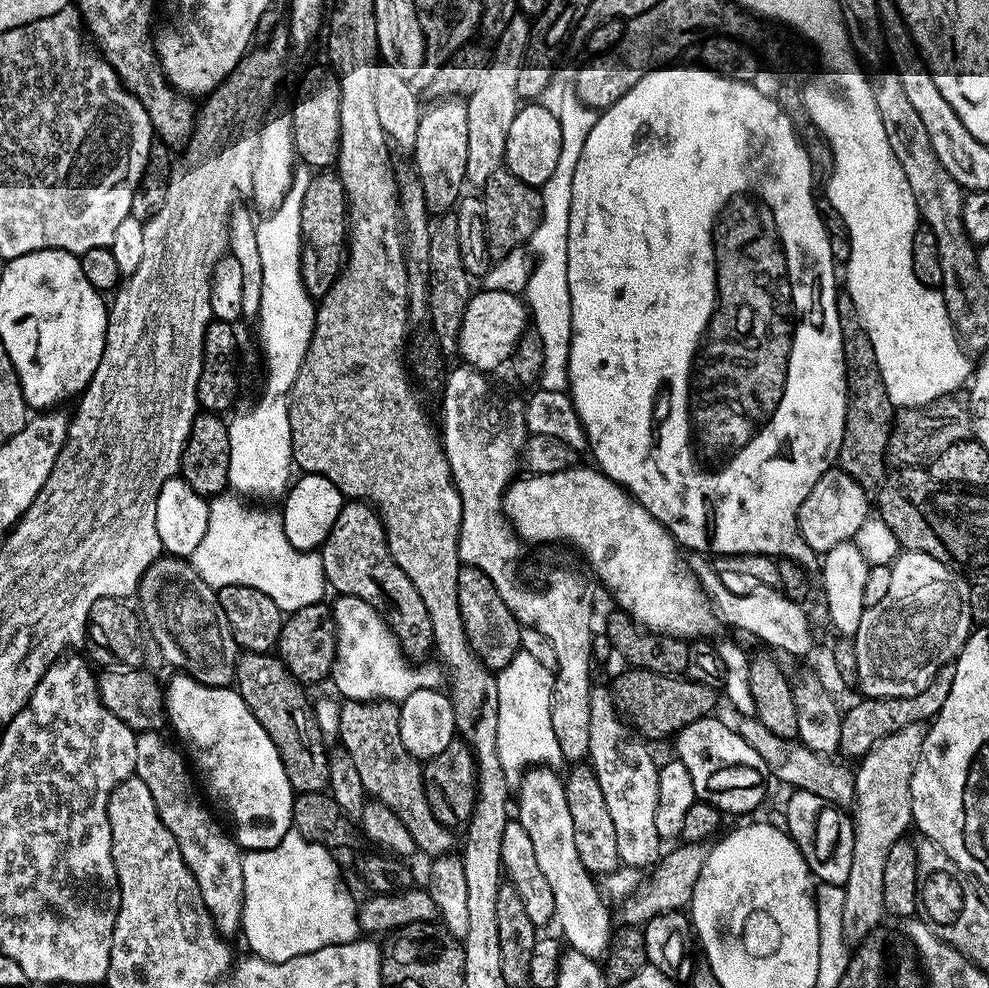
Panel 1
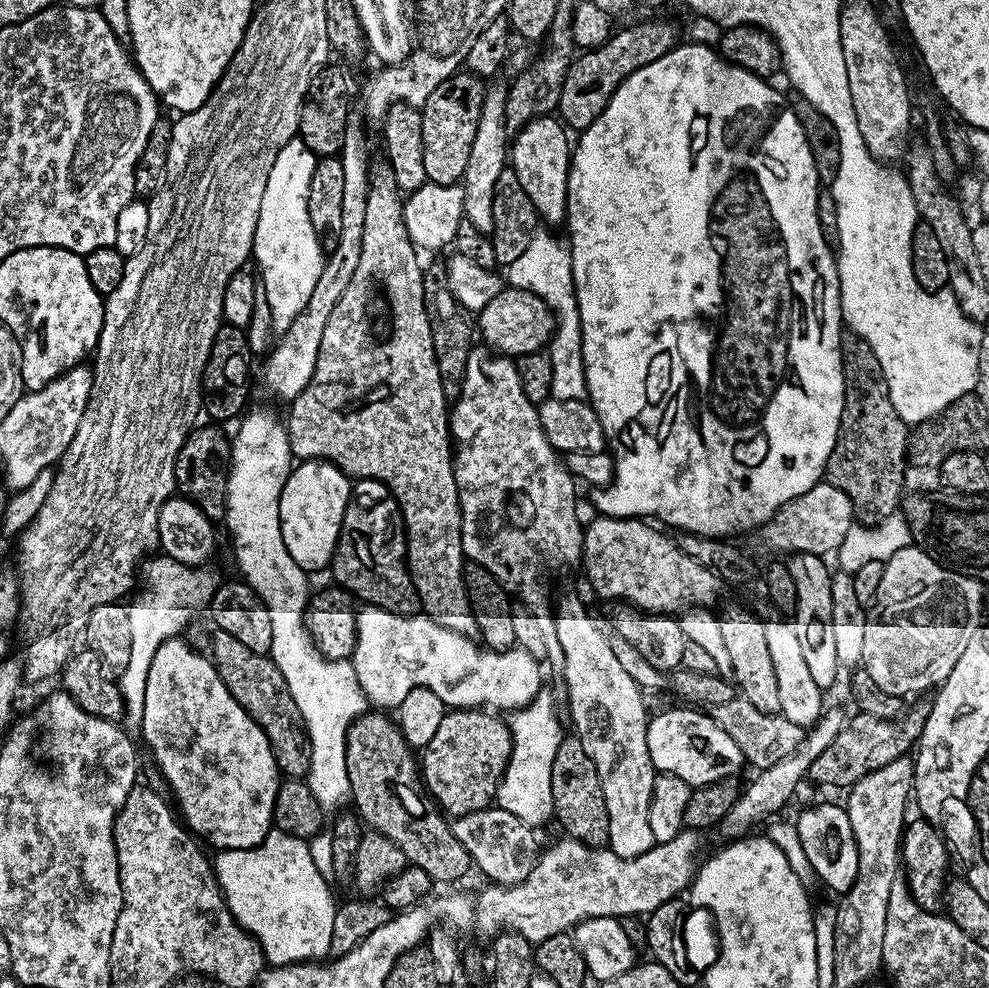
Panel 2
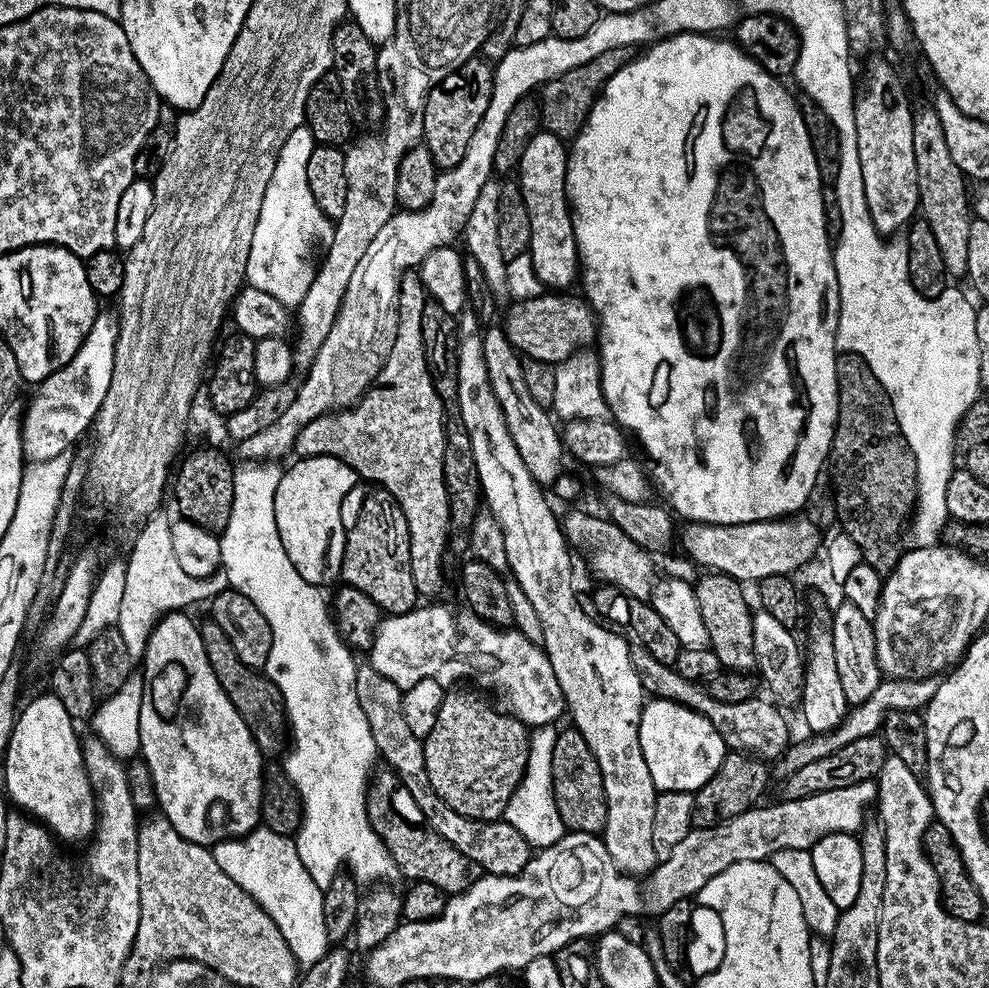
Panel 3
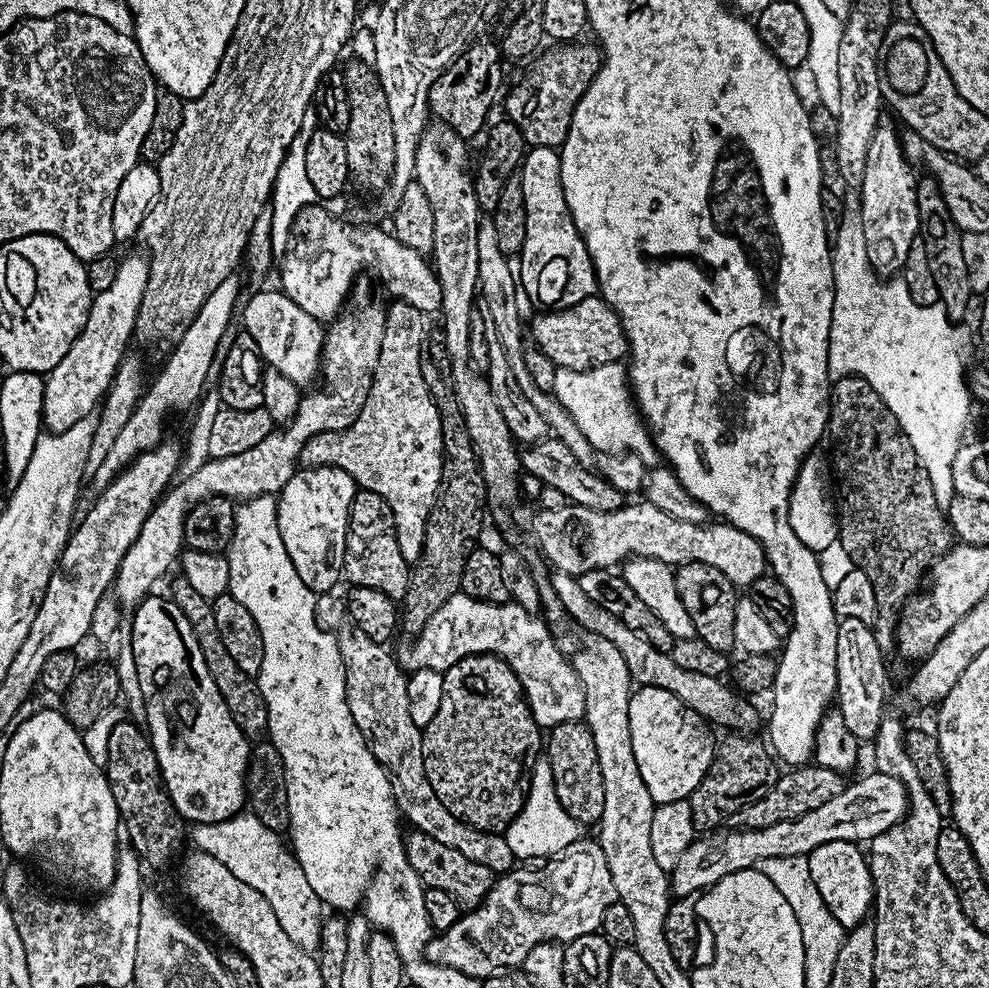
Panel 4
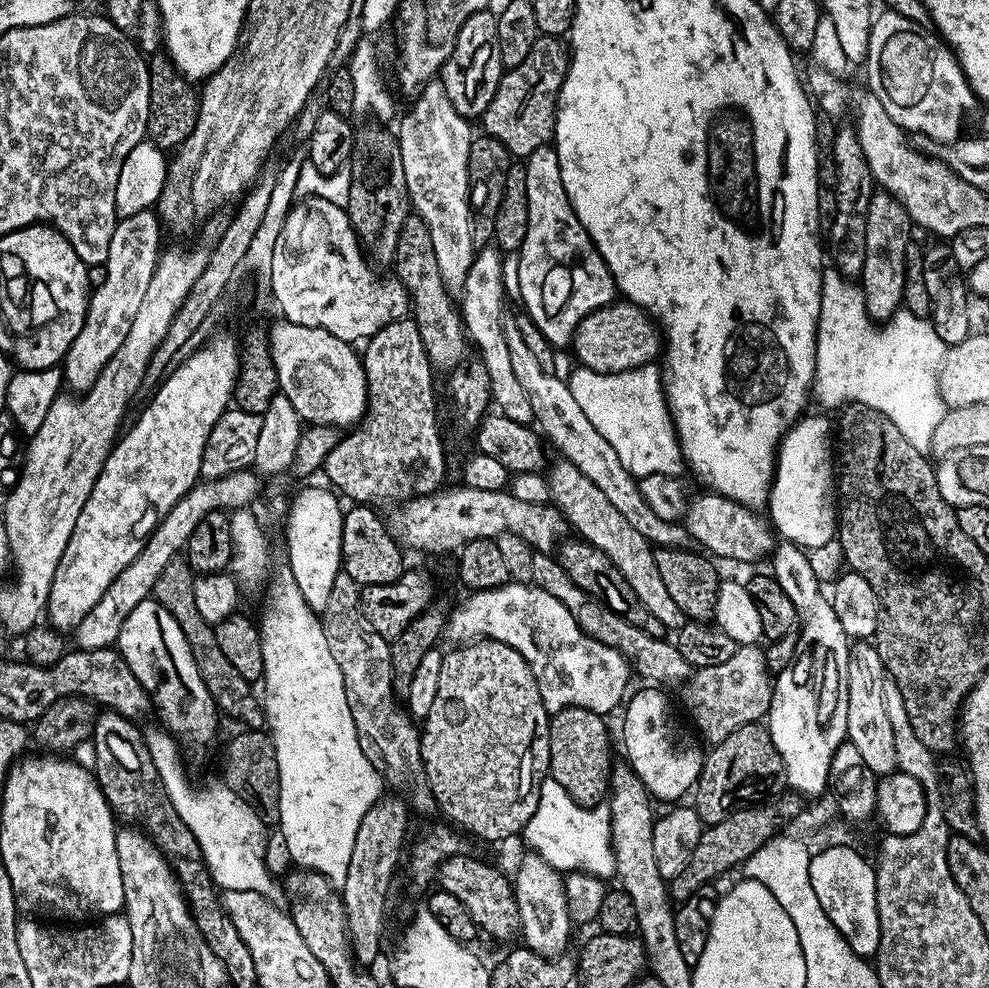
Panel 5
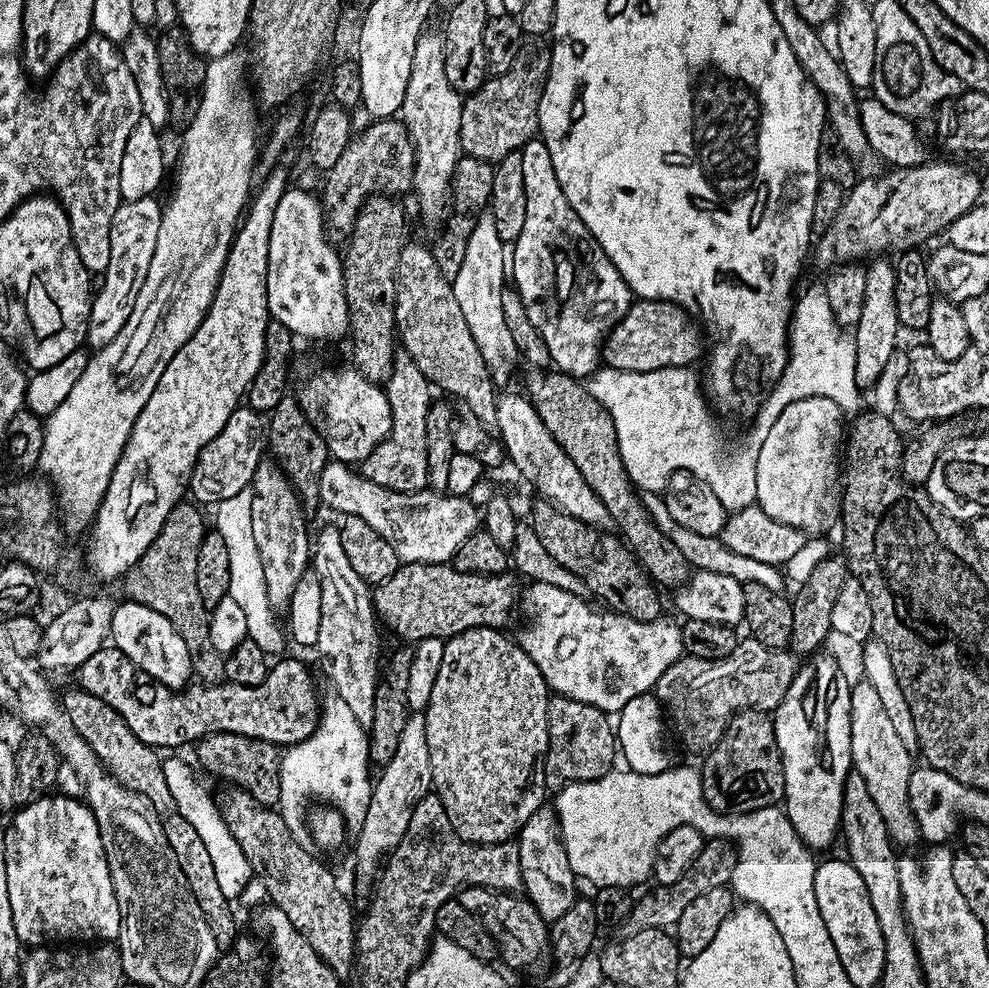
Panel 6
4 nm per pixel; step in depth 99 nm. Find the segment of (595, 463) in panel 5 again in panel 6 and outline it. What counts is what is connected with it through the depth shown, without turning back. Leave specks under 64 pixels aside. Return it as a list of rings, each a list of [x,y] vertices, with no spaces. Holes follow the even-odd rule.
[[[646,492],[643,493],[642,499],[648,511],[648,517],[658,526],[658,530],[662,530],[662,534],[666,534],[666,538],[670,538],[670,542],[674,542],[674,546],[678,546],[678,550],[682,550],[682,554],[686,554],[686,558],[693,569],[724,574],[727,577],[736,579],[742,585],[758,582],[760,585],[767,586],[769,590],[774,590],[775,592],[780,592],[783,589],[783,584],[786,584],[786,576],[777,565],[757,562],[755,558],[746,558],[743,554],[734,554],[734,550],[727,548],[719,536],[694,534],[690,530],[686,530],[686,526],[680,525],[679,522],[674,522],[670,510],[666,510],[666,502],[663,495],[655,492]]]

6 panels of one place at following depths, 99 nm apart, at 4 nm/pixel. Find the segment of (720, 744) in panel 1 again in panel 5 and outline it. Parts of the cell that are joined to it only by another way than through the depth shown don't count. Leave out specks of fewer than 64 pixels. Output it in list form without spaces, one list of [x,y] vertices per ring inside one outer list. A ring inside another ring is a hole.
[[[644,687],[648,688],[640,688],[636,693],[633,691],[631,695],[627,697],[626,707],[623,709],[623,712],[625,711],[624,752],[628,755],[626,760],[632,771],[636,773],[636,777],[644,783],[644,788],[648,791],[649,797],[656,798],[657,796],[660,800],[672,800],[668,802],[676,802],[679,801],[676,800],[679,796],[684,796],[687,792],[689,795],[689,793],[693,791],[696,780],[699,778],[700,771],[704,765],[706,752],[698,743],[697,737],[693,735],[687,727],[684,729],[683,726],[676,721],[677,709],[674,707],[674,704],[674,709],[672,709],[671,702],[656,689],[659,687]]]

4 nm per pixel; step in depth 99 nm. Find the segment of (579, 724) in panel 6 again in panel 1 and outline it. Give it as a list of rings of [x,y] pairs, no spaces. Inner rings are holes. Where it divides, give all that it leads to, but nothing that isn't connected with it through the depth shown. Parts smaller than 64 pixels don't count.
[[[580,762],[563,777],[566,790],[566,806],[570,806],[570,819],[574,822],[574,843],[578,858],[587,872],[593,877],[603,878],[621,867],[618,854],[618,833],[614,830],[614,821],[610,818],[610,809],[606,806],[606,797],[602,795],[602,786],[587,763]]]

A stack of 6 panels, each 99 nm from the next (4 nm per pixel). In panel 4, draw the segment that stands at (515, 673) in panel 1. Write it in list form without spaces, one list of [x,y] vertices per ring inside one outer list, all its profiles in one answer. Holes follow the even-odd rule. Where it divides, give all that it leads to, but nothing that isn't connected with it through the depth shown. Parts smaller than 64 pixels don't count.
[[[548,759],[537,760],[532,771],[532,781],[528,787],[528,797],[524,799],[522,810],[508,823],[502,835],[506,838],[512,853],[516,855],[517,861],[520,862],[536,862],[541,858],[555,858],[566,850],[566,846],[581,839],[581,825],[577,824],[574,818],[570,818],[570,814],[562,810],[562,802],[558,802],[558,794]]]

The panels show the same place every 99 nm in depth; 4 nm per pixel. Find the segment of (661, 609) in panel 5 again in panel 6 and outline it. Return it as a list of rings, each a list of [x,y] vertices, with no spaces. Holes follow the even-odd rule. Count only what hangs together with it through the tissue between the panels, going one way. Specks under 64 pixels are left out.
[[[527,395],[504,396],[496,401],[495,431],[502,441],[507,459],[541,492],[547,503],[554,504],[566,514],[578,518],[595,528],[605,530],[613,527],[612,518],[602,498],[590,490],[590,482],[582,478],[582,470],[570,462],[566,450],[558,446],[558,442],[546,430],[542,418],[538,418],[538,410],[534,410],[532,401]]]

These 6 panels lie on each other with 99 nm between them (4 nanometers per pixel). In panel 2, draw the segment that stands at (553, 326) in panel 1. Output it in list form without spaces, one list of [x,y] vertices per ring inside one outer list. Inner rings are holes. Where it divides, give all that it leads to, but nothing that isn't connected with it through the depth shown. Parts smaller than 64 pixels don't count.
[[[543,230],[537,231],[526,250],[506,268],[506,280],[511,287],[530,290],[546,302],[556,319],[556,328],[546,345],[550,358],[553,400],[583,400],[588,395],[584,360],[580,356],[580,311],[572,277],[572,253]]]

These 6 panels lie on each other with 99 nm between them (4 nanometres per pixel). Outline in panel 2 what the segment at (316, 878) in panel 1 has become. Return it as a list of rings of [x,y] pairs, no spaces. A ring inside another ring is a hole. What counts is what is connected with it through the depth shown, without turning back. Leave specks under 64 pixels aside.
[[[273,830],[256,848],[226,848],[215,855],[214,876],[224,893],[228,909],[245,932],[258,941],[269,965],[316,962],[329,955],[338,900],[332,897],[329,877],[323,876],[314,864],[309,841]]]

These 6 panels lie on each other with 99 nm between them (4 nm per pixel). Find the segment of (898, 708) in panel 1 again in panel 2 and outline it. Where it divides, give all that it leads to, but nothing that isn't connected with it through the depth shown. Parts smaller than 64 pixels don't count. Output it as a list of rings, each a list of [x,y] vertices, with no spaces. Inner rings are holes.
[[[928,702],[911,705],[903,717],[897,717],[895,721],[878,719],[861,711],[855,713],[856,716],[850,716],[844,729],[838,732],[838,737],[811,763],[807,775],[809,781],[846,790],[866,774],[907,755],[919,741],[931,709],[932,705]]]

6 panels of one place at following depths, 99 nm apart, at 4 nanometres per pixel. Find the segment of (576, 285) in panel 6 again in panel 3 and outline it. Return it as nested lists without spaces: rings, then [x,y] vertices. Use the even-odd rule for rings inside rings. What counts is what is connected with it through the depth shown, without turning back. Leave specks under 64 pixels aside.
[[[546,131],[537,132],[534,138],[530,138],[530,146],[526,146],[526,151],[522,154],[522,162],[518,169],[518,183],[520,186],[520,194],[524,199],[526,210],[529,212],[530,218],[530,242],[528,252],[532,258],[532,265],[534,266],[534,274],[541,282],[541,285],[548,290],[568,290],[572,283],[577,283],[578,269],[580,268],[580,251],[576,248],[576,235],[574,234],[574,226],[572,225],[572,213],[568,202],[568,187],[566,186],[566,170],[568,169],[568,154],[569,149],[566,147],[565,141],[560,137],[550,134]]]

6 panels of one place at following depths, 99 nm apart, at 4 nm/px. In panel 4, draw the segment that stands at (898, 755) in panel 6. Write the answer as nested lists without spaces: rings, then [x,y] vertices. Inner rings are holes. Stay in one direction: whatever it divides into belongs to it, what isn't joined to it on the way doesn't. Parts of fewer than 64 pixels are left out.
[[[843,618],[838,623],[838,666],[836,667],[835,707],[842,714],[842,722],[861,742],[876,739],[880,723],[884,721],[884,691],[888,688],[888,668],[884,665],[885,653],[880,651],[873,625],[858,622],[858,618]]]

